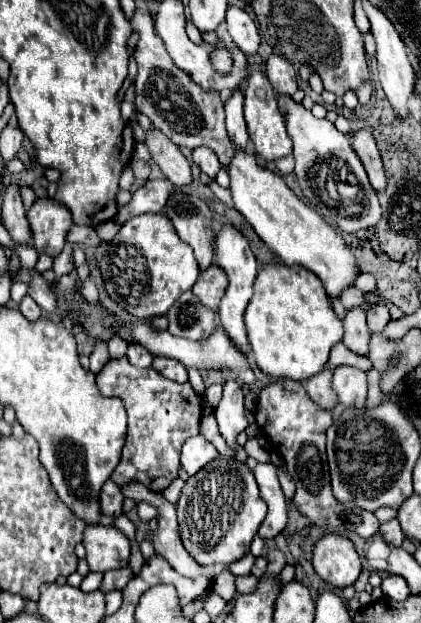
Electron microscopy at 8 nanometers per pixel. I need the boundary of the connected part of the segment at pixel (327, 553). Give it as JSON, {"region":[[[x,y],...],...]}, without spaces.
{"region":[[[325,534],[313,548],[313,568],[327,584],[345,588],[355,584],[361,574],[361,560],[349,538]]]}

